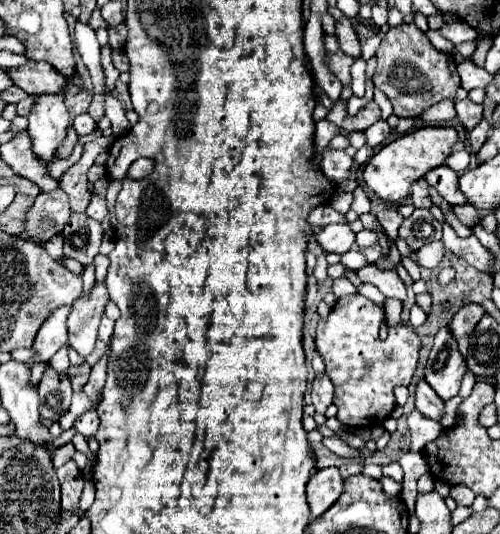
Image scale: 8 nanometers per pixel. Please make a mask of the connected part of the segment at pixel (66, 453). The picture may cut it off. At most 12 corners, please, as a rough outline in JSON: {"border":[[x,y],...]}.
{"border":[[71,443],[53,451],[53,467],[61,467],[73,457]]}

